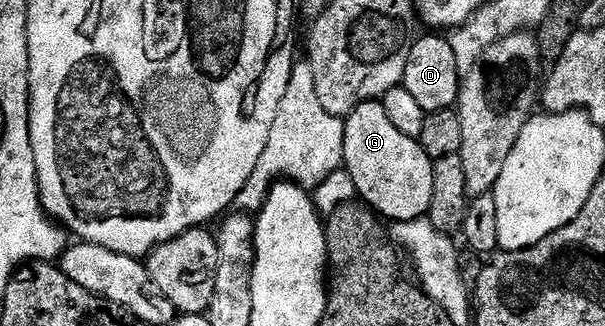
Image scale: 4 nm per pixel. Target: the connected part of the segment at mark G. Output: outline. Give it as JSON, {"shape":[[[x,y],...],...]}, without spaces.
{"shape":[[[379,100],[363,101],[344,121],[343,168],[354,179],[359,200],[389,222],[413,221],[431,207],[434,161],[417,138],[404,135],[390,123]]]}

